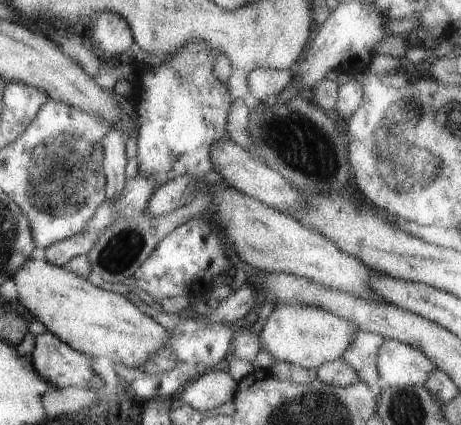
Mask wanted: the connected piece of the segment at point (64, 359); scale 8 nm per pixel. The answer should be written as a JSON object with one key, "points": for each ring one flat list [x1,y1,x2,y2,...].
{"points":[[43,332,35,338,35,346,31,352,33,370,41,374,41,378,49,380,53,386,89,386,93,376,90,358,82,352,75,352,63,342,59,342,53,334]]}

